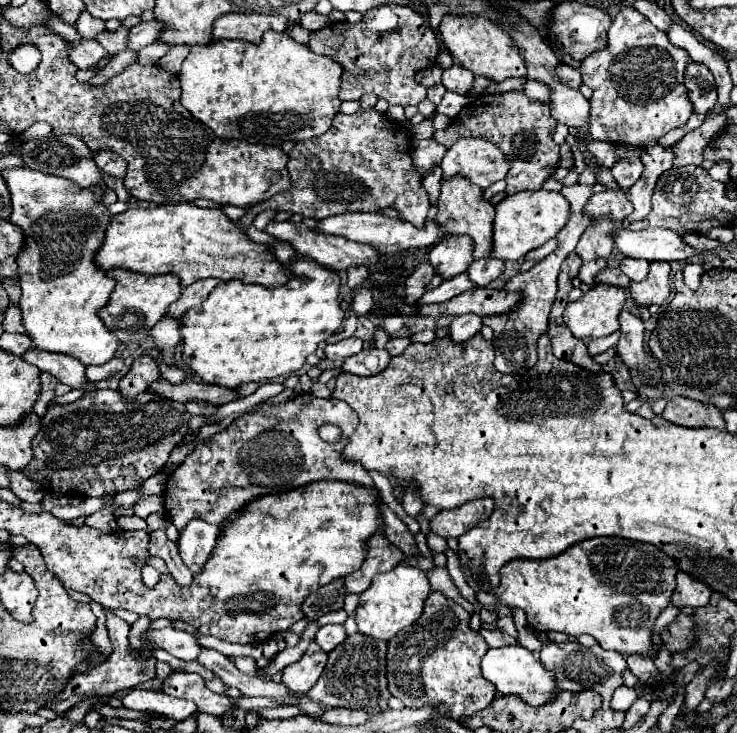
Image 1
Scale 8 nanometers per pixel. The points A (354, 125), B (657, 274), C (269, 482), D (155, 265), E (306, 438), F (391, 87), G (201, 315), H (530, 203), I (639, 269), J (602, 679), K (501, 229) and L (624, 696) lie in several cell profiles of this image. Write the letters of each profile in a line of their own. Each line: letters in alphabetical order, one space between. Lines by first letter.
A
B
C E
D
F
G
H K
I
J
L

